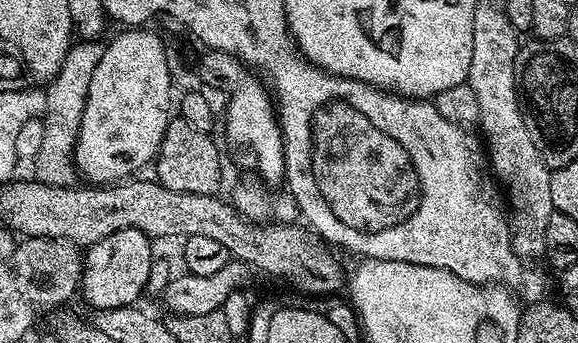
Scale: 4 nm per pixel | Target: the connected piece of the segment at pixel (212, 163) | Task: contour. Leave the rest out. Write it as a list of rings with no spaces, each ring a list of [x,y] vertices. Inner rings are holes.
[[[175,115],[167,122],[167,130],[163,136],[163,142],[159,145],[157,160],[154,162],[154,176],[160,185],[164,185],[169,191],[181,191],[182,193],[192,193],[193,195],[215,195],[220,192],[219,184],[223,181],[223,161],[219,158],[219,149],[215,146],[214,136],[211,133],[197,131],[185,119]]]

